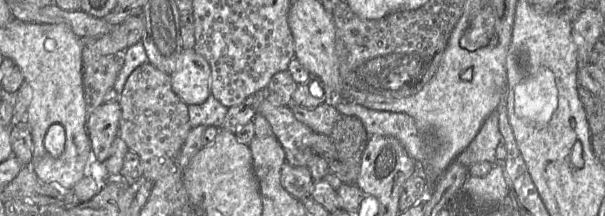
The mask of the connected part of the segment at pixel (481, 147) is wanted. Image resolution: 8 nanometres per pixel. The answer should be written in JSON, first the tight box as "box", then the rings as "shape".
{"box":[455,111,501,167],"shape":[[[494,111],[485,119],[473,141],[455,160],[466,167],[484,161],[491,163],[492,166],[500,163],[496,158],[496,149],[501,140],[499,115]]]}

